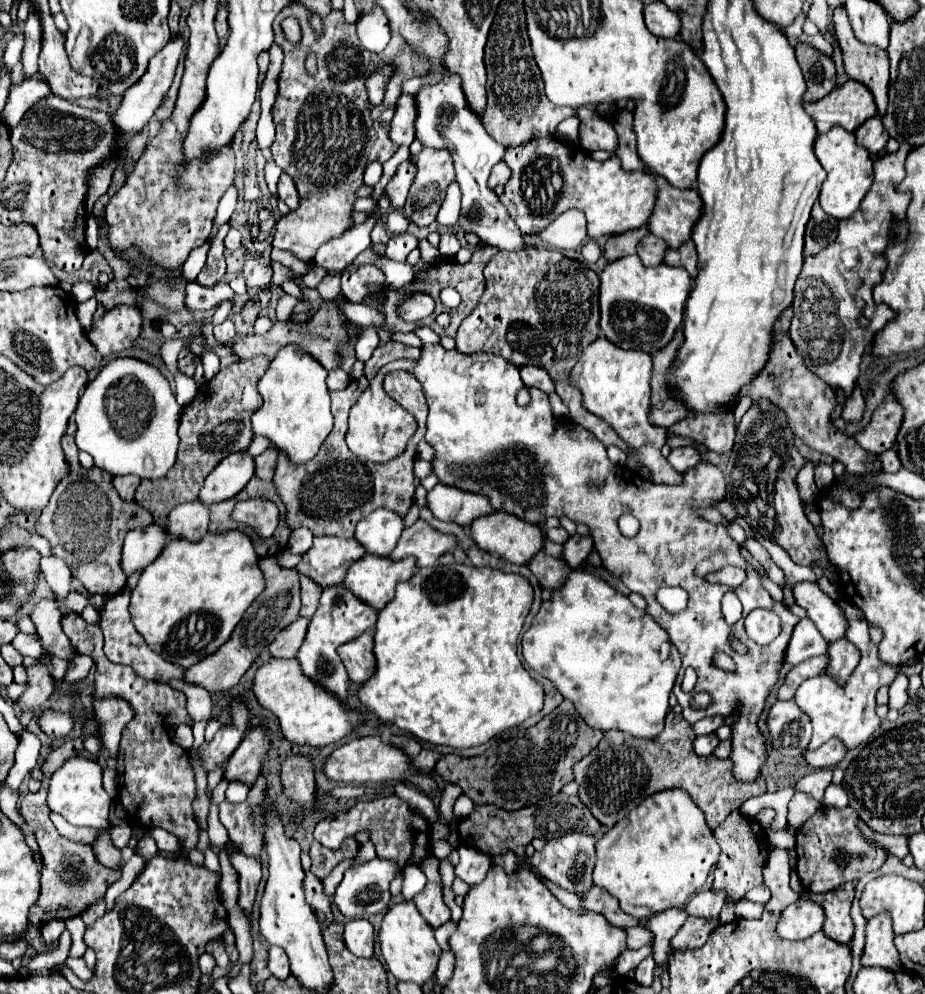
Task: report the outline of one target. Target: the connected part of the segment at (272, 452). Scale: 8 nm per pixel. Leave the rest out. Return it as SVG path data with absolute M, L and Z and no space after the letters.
M267 448L261 456L255 458L255 476L259 480L271 482L273 480L273 472L275 472L275 464L277 464L277 450L275 448Z

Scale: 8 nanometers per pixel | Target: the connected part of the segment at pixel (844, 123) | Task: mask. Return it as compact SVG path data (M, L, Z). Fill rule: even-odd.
M847 80L843 86L837 86L829 96L817 100L815 104L803 102L805 112L813 118L817 132L827 132L833 126L841 126L847 132L855 132L859 124L877 114L877 106L867 86L855 80Z

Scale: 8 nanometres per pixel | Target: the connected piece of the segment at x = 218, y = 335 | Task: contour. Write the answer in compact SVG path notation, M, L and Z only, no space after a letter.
M225 320L223 324L215 326L213 330L215 330L215 340L217 340L217 342L231 342L231 340L235 338L235 334L237 334L235 324L233 324L231 320Z

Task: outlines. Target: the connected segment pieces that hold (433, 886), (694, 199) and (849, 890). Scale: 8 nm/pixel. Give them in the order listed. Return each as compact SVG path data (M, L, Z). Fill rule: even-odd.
M435 856L427 858L421 866L423 874L427 876L427 886L421 894L417 894L413 898L419 914L433 926L439 928L441 924L449 922L451 912L443 902L443 894L441 894L441 876L439 876L439 860Z
M655 176L657 186L659 186L659 196L655 200L655 208L651 212L651 220L647 220L647 230L659 238L663 238L671 248L679 248L689 236L691 228L701 216L703 202L695 190L677 190L671 186L663 176Z
M847 882L823 896L813 896L811 892L801 894L801 898L815 900L817 904L823 906L825 924L821 932L839 944L849 944L849 940L853 938L853 922L849 916L851 902L853 902L853 888L855 888L853 882Z

